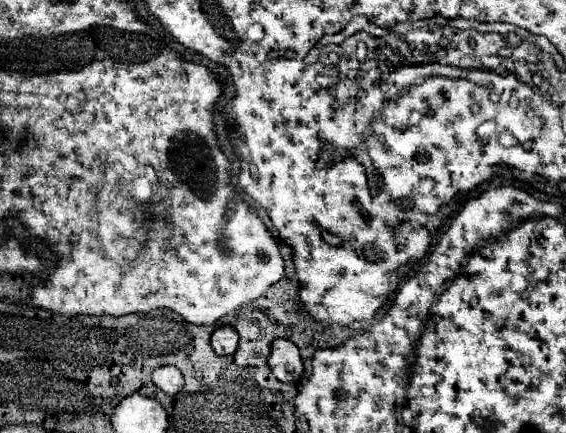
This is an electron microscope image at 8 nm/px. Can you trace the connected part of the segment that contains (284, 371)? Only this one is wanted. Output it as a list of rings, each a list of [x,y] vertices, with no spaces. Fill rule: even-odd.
[[[274,340],[268,364],[274,376],[284,384],[296,384],[304,374],[300,350],[290,340]]]

